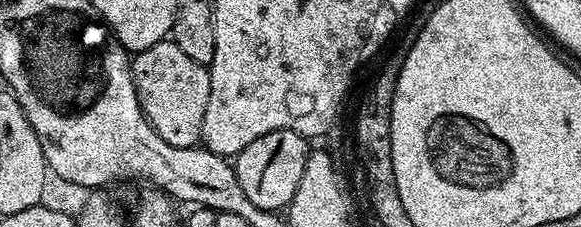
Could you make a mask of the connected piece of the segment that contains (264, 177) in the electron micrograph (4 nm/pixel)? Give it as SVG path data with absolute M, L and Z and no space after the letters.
M275 130L266 132L266 136L258 136L254 144L246 144L246 148L242 148L242 152L234 158L238 184L242 184L242 192L246 192L246 197L252 203L258 204L258 208L283 211L292 203L294 192L298 192L302 172L306 172L309 153L309 139L303 138L293 130Z

